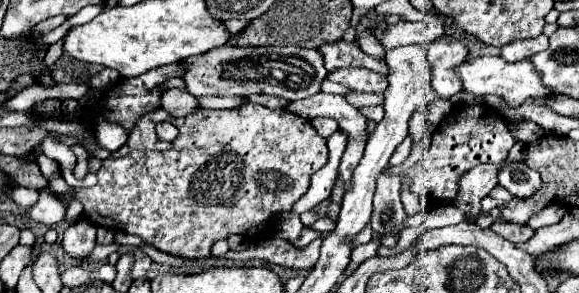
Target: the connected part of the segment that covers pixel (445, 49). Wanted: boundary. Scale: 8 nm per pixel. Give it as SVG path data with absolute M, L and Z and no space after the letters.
M443 35L435 39L429 49L427 57L433 69L433 91L441 99L451 99L461 91L461 81L455 77L453 67L463 63L469 55L469 47L455 37Z

